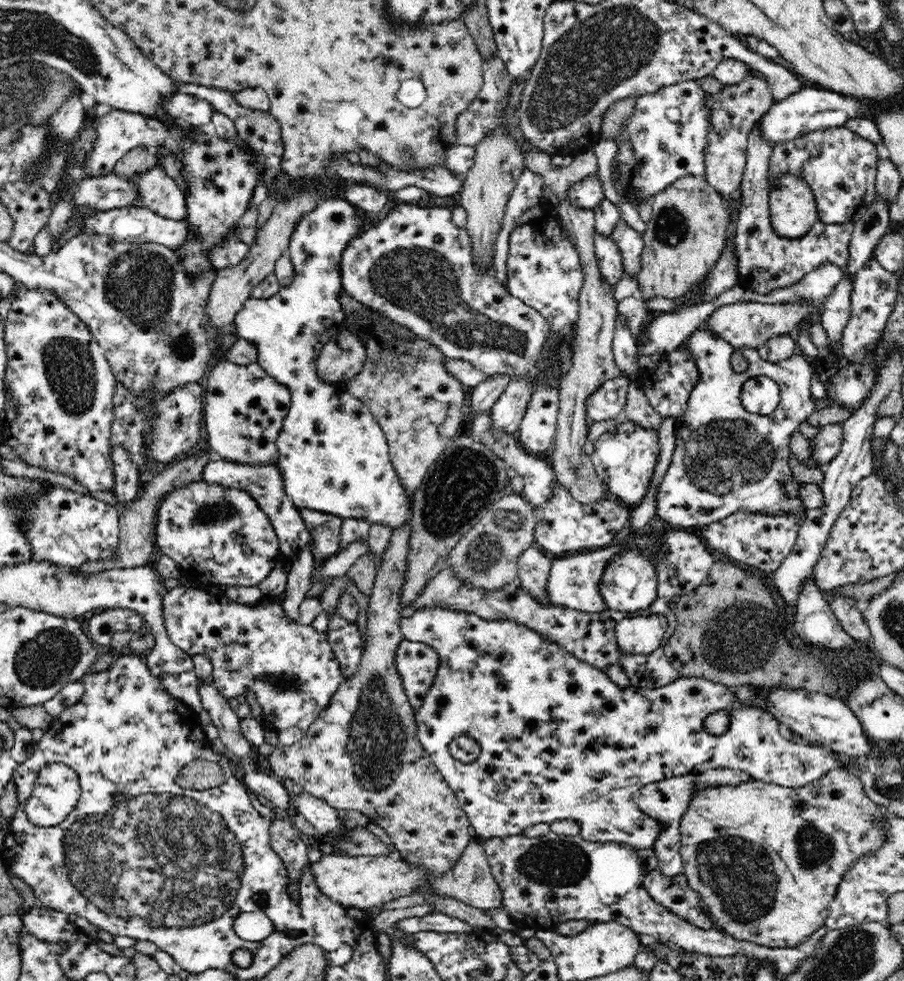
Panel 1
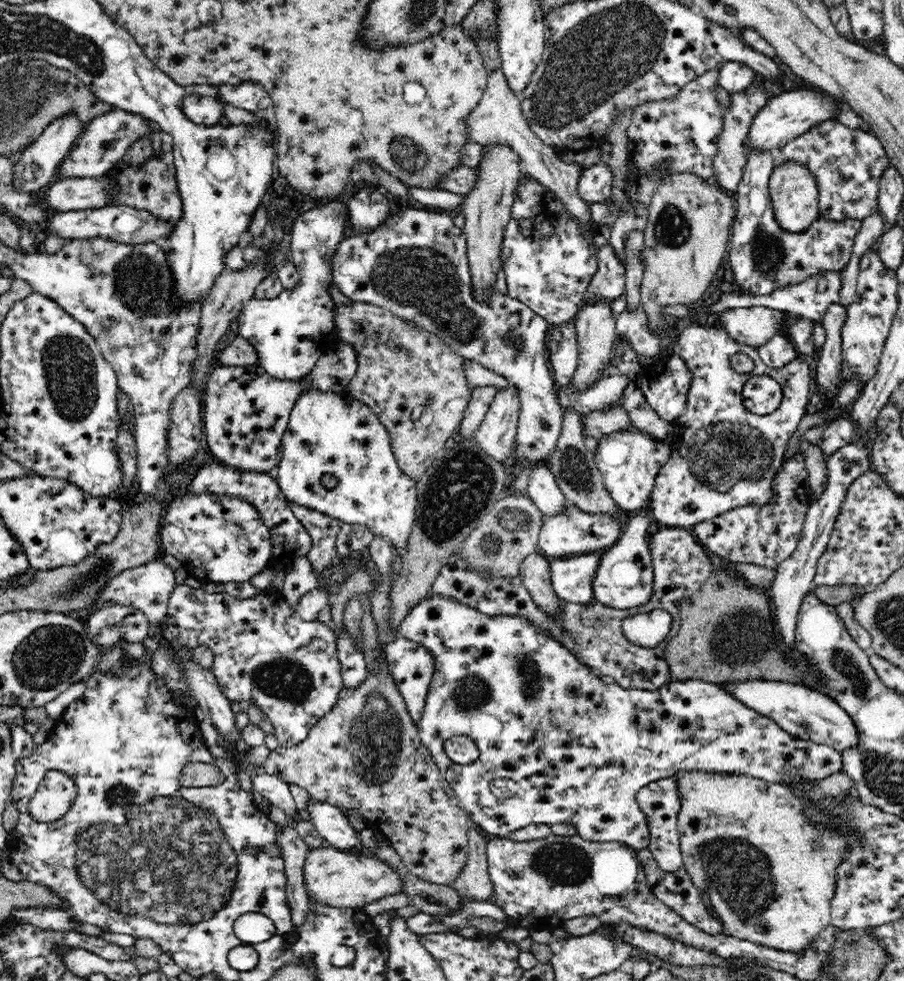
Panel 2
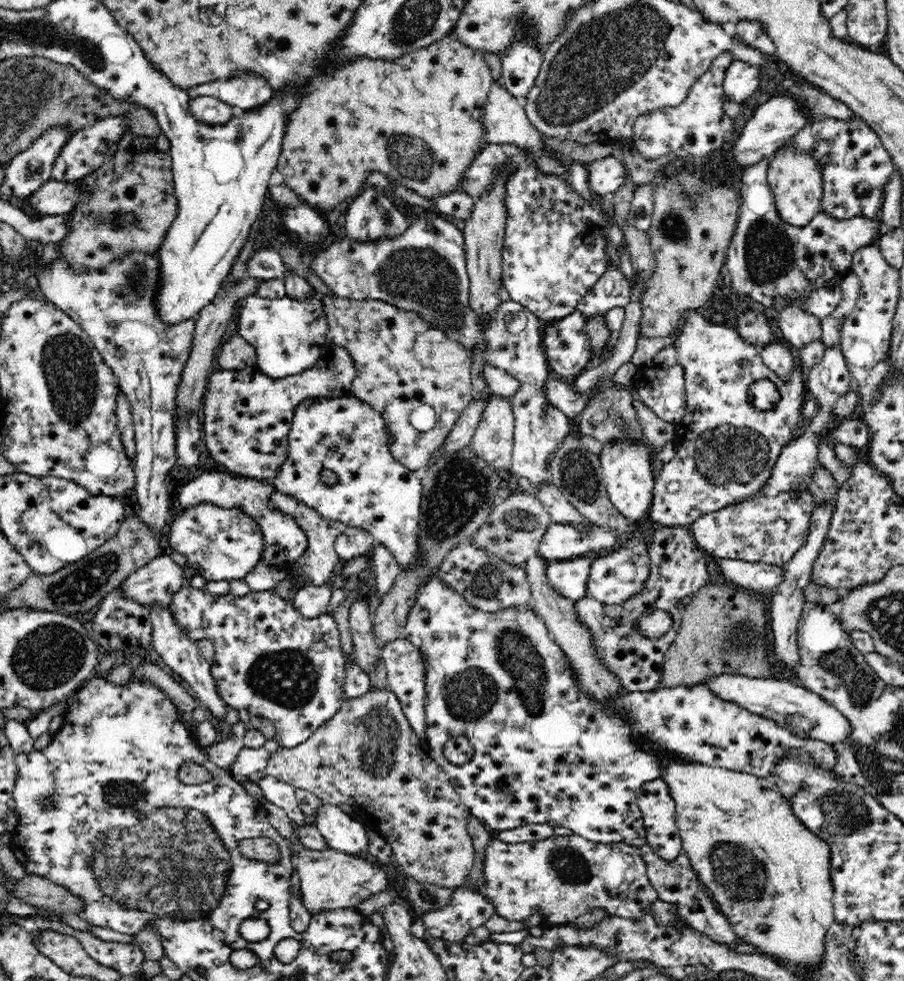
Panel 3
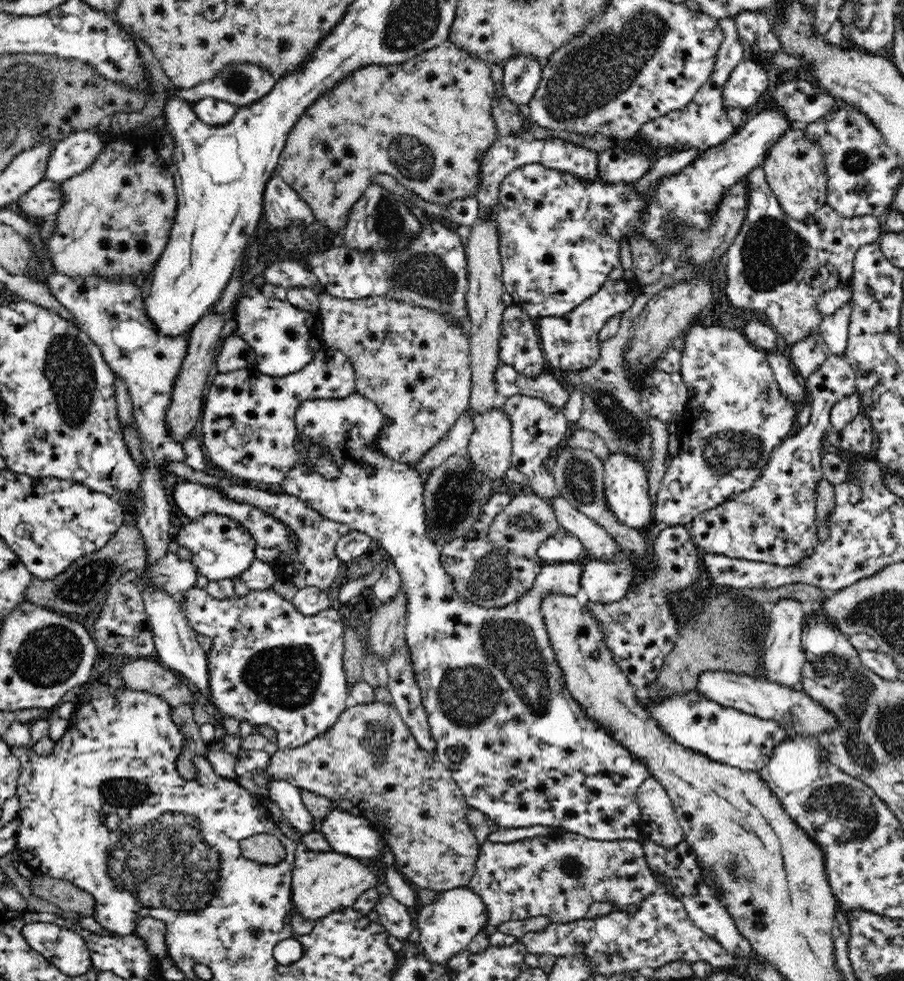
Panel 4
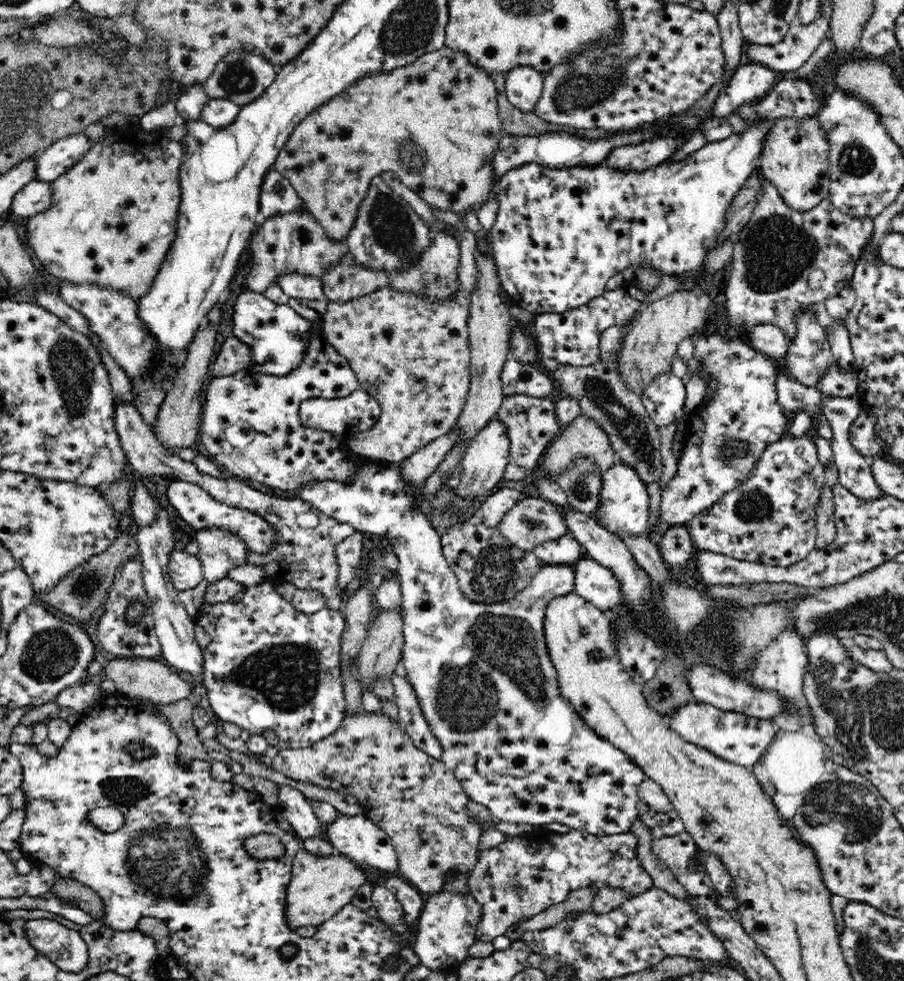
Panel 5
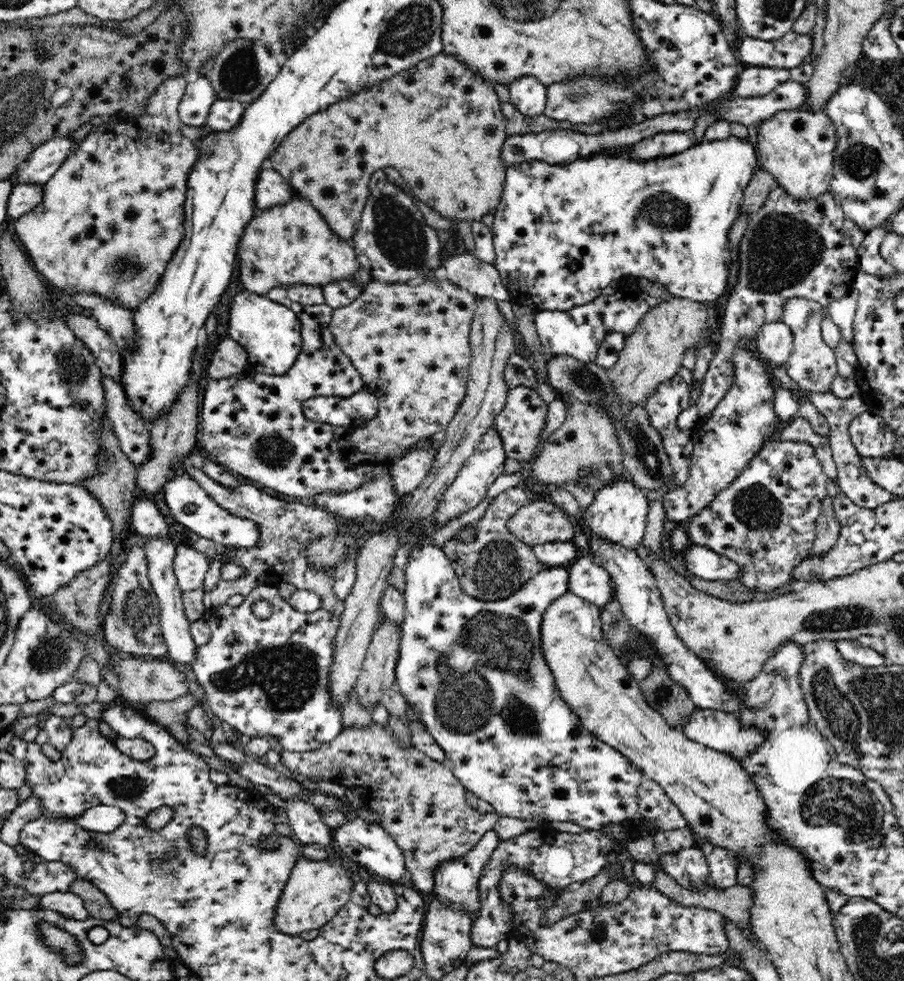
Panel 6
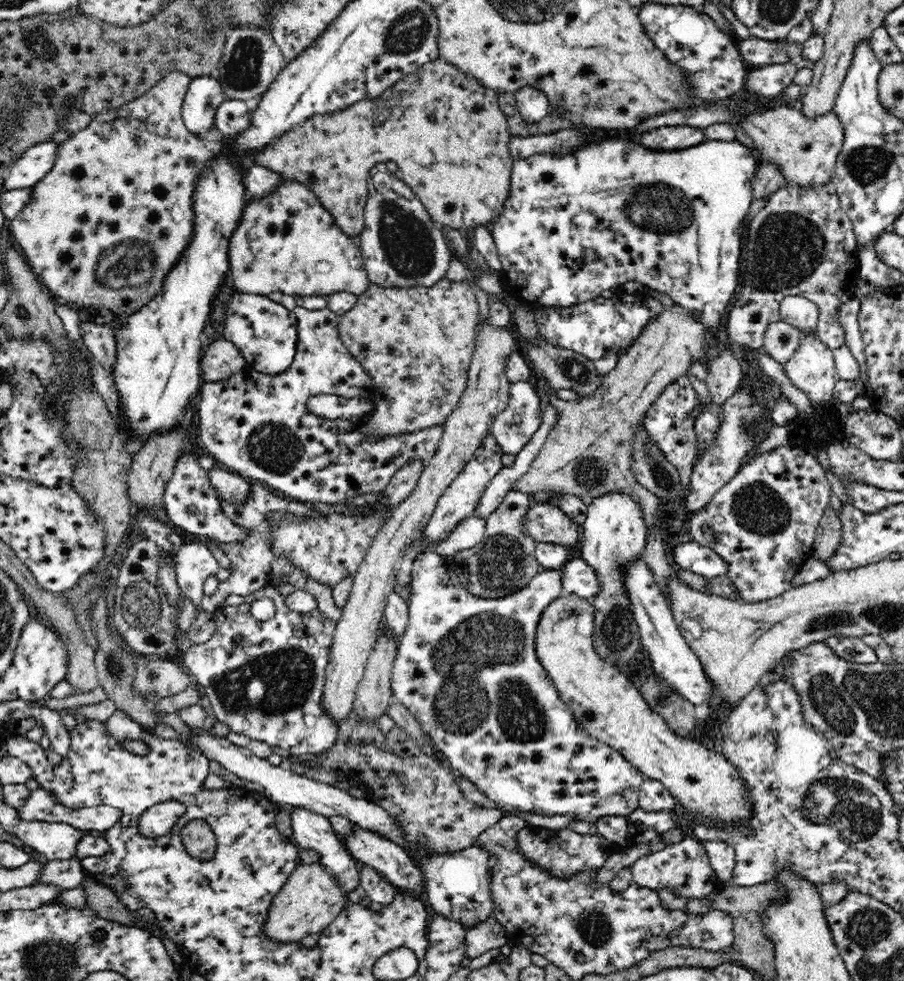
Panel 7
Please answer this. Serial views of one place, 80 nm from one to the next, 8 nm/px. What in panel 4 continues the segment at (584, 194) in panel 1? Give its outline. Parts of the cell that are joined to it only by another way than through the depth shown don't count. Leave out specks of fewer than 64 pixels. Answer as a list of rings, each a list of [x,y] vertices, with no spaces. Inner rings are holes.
[[[617,143],[599,154],[597,175],[600,182],[607,185],[634,184],[652,169],[661,155],[639,144],[633,154],[624,153],[621,147],[622,143]]]

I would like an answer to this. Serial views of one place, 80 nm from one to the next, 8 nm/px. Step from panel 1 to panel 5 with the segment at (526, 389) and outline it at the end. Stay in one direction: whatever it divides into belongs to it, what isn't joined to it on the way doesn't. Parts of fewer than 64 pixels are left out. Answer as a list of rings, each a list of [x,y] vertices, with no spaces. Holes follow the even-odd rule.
[[[494,416],[471,441],[460,462],[459,483],[455,486],[455,493],[460,498],[483,499],[493,492],[494,486],[503,479],[506,465],[510,462],[510,439],[505,426]]]

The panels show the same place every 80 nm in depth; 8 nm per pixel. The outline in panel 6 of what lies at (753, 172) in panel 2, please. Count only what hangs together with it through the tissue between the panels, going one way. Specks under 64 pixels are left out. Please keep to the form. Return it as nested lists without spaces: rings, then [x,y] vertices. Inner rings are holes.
[[[779,186],[771,191],[764,205],[758,212],[751,215],[748,222],[748,229],[740,242],[740,248],[736,248],[737,252],[740,252],[738,254],[740,272],[737,272],[738,280],[734,284],[732,292],[728,292],[730,298],[728,298],[728,306],[723,315],[724,324],[722,324],[722,336],[719,340],[718,350],[701,381],[701,394],[696,403],[683,410],[678,417],[678,422],[676,422],[678,429],[692,429],[692,426],[698,422],[698,418],[708,415],[714,410],[716,404],[722,400],[722,396],[730,390],[731,379],[734,378],[734,365],[730,362],[731,355],[734,354],[732,351],[734,346],[743,338],[754,340],[756,332],[766,323],[781,321],[786,303],[790,298],[814,301],[824,308],[821,333],[824,342],[830,348],[836,348],[840,344],[840,340],[843,340],[840,329],[832,321],[827,308],[832,302],[848,296],[854,286],[854,278],[860,269],[858,252],[867,236],[865,228],[858,227],[856,222],[844,214],[830,191],[820,198],[814,198],[813,201],[796,202],[787,194],[786,190]]]

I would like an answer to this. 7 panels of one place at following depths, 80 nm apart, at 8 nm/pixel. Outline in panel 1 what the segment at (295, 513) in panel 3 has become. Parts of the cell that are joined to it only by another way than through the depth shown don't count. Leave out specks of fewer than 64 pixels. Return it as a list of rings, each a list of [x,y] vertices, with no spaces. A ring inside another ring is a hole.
[[[300,508],[301,517],[312,537],[311,551],[320,562],[326,561],[340,551],[340,533],[343,519],[339,516]]]

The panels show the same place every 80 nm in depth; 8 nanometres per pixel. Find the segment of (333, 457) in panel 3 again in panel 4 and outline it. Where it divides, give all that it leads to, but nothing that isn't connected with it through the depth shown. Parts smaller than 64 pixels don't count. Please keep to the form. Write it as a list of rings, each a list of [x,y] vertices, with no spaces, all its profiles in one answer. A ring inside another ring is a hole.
[[[356,391],[344,399],[299,406],[295,416],[298,434],[320,442],[321,448],[326,446],[334,456],[332,459],[340,469],[340,476],[328,480],[313,470],[313,466],[308,468],[309,462],[296,462],[286,470],[286,478],[278,485],[324,518],[369,534],[390,552],[405,598],[408,598],[405,640],[410,648],[410,661],[416,671],[416,683],[422,693],[421,701],[430,732],[436,743],[435,759],[450,770],[466,804],[488,816],[494,828],[548,826],[595,841],[642,841],[641,810],[636,792],[651,778],[649,767],[614,739],[602,724],[590,719],[570,696],[540,611],[544,594],[576,595],[581,588],[583,564],[542,564],[525,596],[495,609],[475,605],[454,587],[452,577],[440,563],[441,546],[426,531],[424,477],[412,466],[382,454],[378,447],[377,436],[385,425],[385,416],[378,406]],[[458,746],[466,754],[454,762],[449,750]]]

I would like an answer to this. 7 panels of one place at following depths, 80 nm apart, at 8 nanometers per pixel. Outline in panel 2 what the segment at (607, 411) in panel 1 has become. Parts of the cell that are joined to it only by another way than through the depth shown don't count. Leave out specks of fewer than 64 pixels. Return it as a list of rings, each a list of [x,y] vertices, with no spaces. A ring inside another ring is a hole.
[[[616,374],[600,378],[590,388],[583,391],[572,385],[557,386],[559,403],[563,410],[575,410],[584,416],[594,411],[603,411],[622,403],[624,389],[632,381],[627,375]]]

